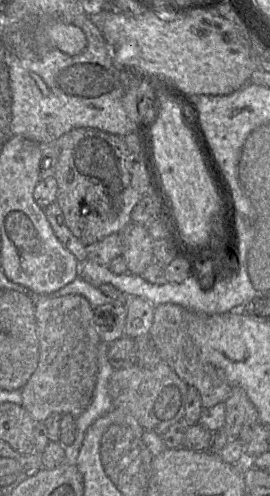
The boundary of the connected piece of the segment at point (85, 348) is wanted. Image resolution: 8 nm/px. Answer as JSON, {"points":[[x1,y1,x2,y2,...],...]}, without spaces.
{"points":[[79,294,32,295,32,300,35,307,39,359,36,370,21,388,21,405,30,413,35,423,44,422,52,413,70,414,77,418,91,403,99,372,97,349,101,339,94,323,94,309,89,301]]}

